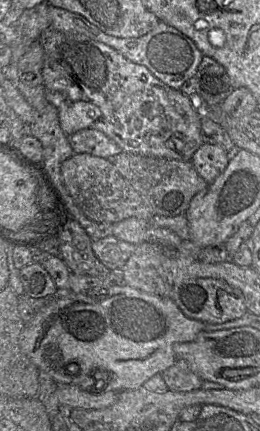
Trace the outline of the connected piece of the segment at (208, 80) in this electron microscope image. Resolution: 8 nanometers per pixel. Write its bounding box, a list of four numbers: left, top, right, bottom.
[196,56,233,107]

